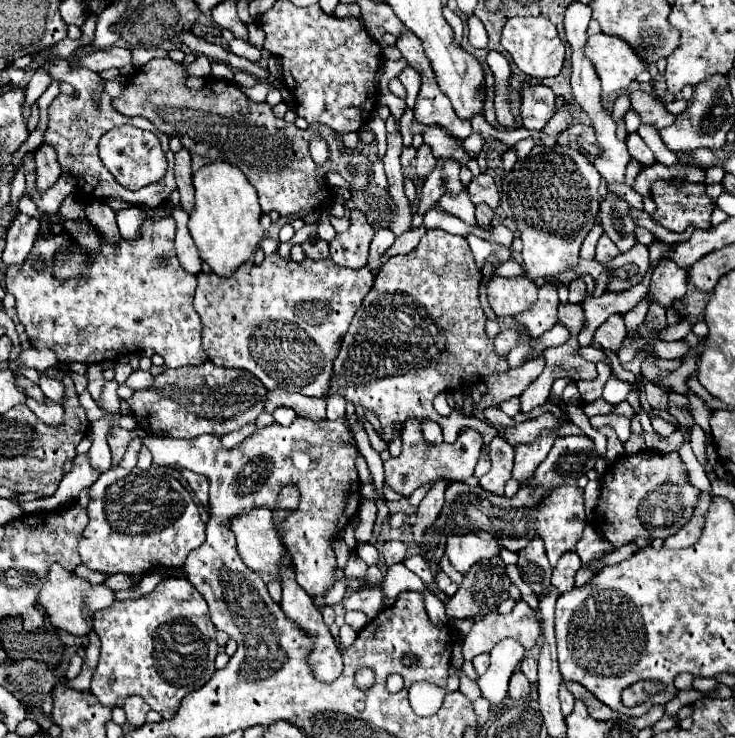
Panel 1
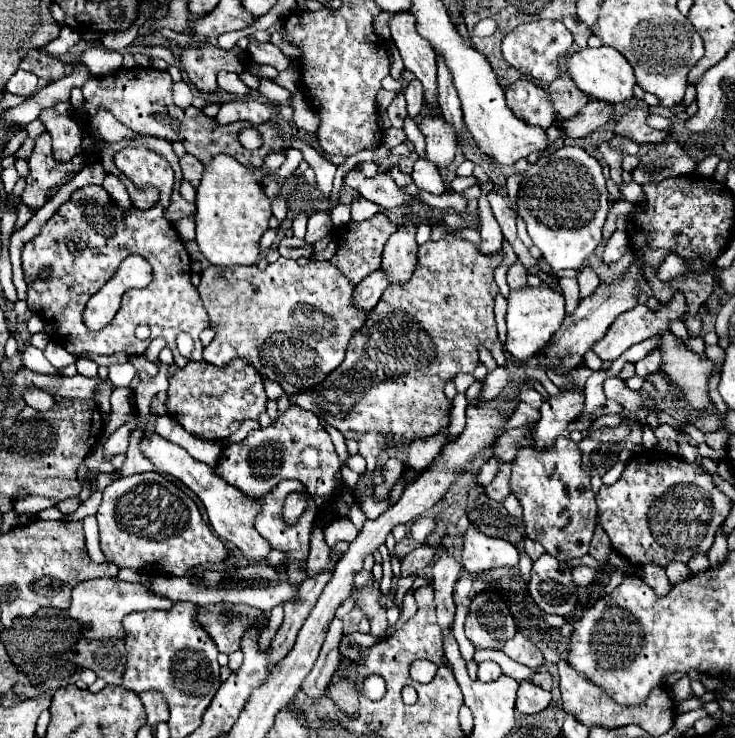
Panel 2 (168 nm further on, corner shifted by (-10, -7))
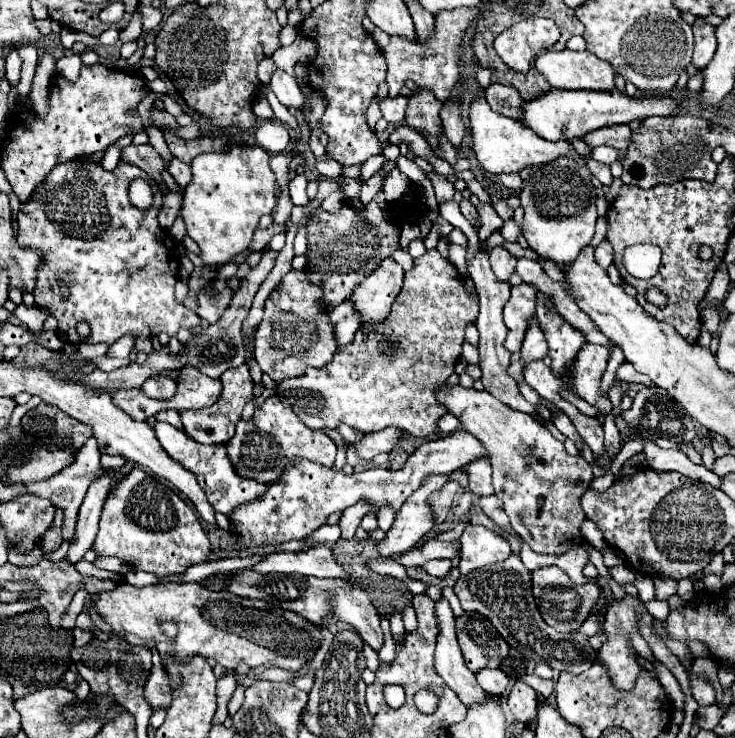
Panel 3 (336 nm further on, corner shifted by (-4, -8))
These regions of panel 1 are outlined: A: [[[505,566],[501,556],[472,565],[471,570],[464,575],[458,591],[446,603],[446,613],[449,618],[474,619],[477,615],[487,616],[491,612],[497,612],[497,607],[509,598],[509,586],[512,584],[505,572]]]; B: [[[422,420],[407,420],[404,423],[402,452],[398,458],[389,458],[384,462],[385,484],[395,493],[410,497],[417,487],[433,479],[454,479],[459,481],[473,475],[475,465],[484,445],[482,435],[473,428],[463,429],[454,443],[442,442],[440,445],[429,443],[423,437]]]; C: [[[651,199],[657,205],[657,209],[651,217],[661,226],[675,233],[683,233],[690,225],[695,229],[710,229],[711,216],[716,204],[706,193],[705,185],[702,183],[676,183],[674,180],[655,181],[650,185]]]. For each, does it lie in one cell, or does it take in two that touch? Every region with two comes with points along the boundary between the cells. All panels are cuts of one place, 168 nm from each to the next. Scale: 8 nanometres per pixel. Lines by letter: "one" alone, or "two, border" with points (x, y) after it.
A: one
B: one
C: one

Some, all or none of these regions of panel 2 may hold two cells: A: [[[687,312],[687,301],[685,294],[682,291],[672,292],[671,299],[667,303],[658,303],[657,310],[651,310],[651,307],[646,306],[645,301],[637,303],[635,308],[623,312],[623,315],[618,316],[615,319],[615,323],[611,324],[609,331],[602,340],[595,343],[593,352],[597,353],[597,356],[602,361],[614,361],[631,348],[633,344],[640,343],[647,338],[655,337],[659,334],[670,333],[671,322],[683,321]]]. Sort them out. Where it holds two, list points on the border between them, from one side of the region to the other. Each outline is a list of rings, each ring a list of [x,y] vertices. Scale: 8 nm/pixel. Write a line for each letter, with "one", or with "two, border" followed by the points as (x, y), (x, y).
A: one

